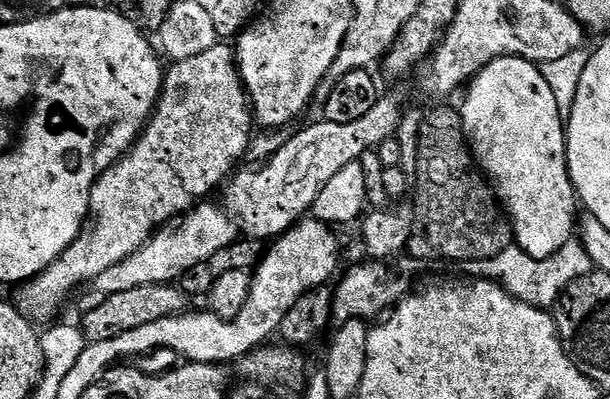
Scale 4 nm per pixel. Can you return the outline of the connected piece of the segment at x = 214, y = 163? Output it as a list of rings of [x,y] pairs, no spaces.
[[[218,44],[191,60],[171,63],[164,75],[164,85],[160,88],[156,109],[152,111],[147,126],[140,131],[140,137],[133,142],[131,150],[93,184],[88,201],[88,217],[79,236],[70,244],[70,248],[66,248],[66,252],[62,252],[58,260],[54,260],[54,264],[47,266],[31,282],[19,287],[20,313],[33,324],[51,323],[55,319],[52,317],[63,308],[68,294],[75,295],[83,282],[95,283],[96,278],[106,272],[106,268],[114,268],[114,264],[122,264],[126,256],[134,256],[134,252],[148,243],[160,227],[173,218],[187,214],[193,206],[207,199],[204,197],[233,173],[232,165],[236,158],[243,159],[247,155],[254,137],[252,126],[254,115],[244,83],[240,80],[236,55],[231,45]]]

